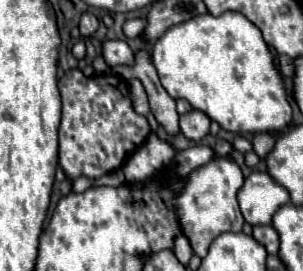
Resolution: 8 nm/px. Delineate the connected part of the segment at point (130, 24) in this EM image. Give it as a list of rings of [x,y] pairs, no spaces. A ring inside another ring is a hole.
[[[138,18],[126,21],[122,29],[127,38],[134,38],[144,30],[146,25],[146,19]]]

